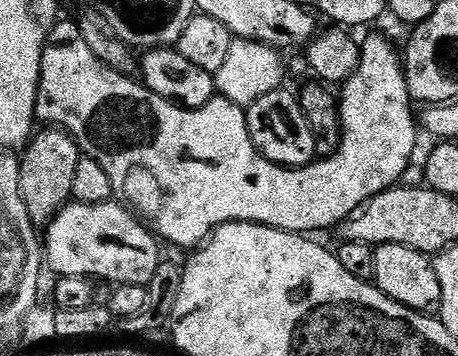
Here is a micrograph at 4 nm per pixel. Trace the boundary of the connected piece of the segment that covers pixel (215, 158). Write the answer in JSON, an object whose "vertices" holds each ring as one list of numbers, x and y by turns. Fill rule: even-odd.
{"vertices":[[73,20,66,21,61,25,61,23,55,24,52,29,53,36,58,37,72,37,71,41,58,41,55,43,47,44,46,48,42,50,42,74,40,75,40,79,38,80,38,102,36,103,36,107,34,108,34,116,37,118,39,122,43,126,46,127,54,127,57,126,60,122,61,128,65,129,67,133,73,137,75,143,77,143,79,150,85,156,91,157,92,159,96,159,96,163,100,163,100,167,104,167,104,171,108,174,108,179,112,179,112,191,114,192,114,197,117,198,121,204,125,205,127,209,130,210,131,213,135,214,139,221,142,222,143,225,146,226,147,229,150,230,151,233,157,235,163,242,166,241,170,245,179,245,180,248,186,249,185,251,193,250,195,247,201,246,203,242,205,242,206,238,210,236,211,233,214,232,215,229,220,228,221,225,227,225,228,223,232,223,233,221,250,221,254,225,267,225,268,227,272,227,273,229,283,229,285,233,300,233,303,235,314,235,314,232,317,229,330,229,333,230,335,227,342,224,343,221,349,219,349,217,353,217,355,213,361,210,362,206,366,204,367,201,370,200,371,197,375,197,376,195,380,195,385,189,395,188,399,184,398,181,402,176,406,173,406,168,410,165,410,156,414,153,414,148,418,145,418,133,420,134,420,125,416,120,416,113,414,117,414,109,415,106,412,104,410,100,410,92,408,91,408,83,406,82,406,74,404,72,404,61,400,56,399,50,398,53,394,50,394,45,389,41,386,37,370,37,367,41,363,40,361,42,362,47,362,58,360,59,360,63,356,67,356,71,353,73,351,77,346,80,346,84,341,86,340,89,340,100,338,103,338,114,340,115,340,119,342,120,342,137,338,140,338,150,332,154,330,157,323,157,321,159,315,159,310,162,308,165,303,165,300,169,287,169,284,165,273,165,271,161,268,159,264,159,261,155,256,151,256,147,252,143,252,139,248,135,248,123,246,122,246,109,240,105,233,105,231,101,226,100,224,97,215,96,213,101,208,102,204,107,200,107,199,109,183,109,181,105,172,102,166,101,160,95,156,95,151,89,147,89,145,85,139,83,137,80,134,81,130,77,125,77,122,73,117,73,114,69,109,69,108,66,102,65,106,64,103,61,103,58,97,57,92,51,92,47,88,47,88,43,82,37,78,36,78,26,75,24],[58,69,66,69,66,74,62,77,62,102,58,105]]}

